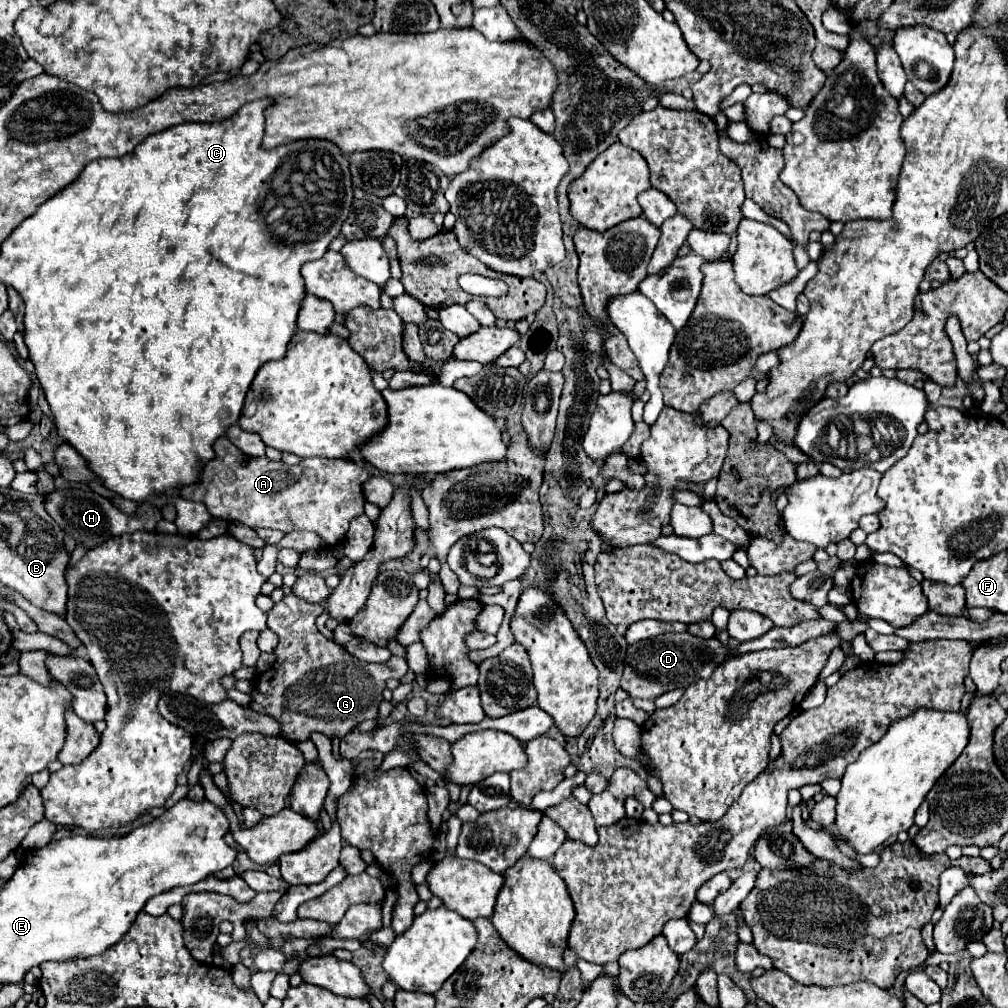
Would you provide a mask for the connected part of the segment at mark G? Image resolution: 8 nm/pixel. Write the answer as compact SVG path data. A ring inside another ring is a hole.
M286 595L268 611L268 629L278 633L284 651L276 651L274 667L258 677L256 689L250 693L254 699L250 707L258 713L272 713L282 723L288 741L306 741L314 731L328 737L344 737L362 721L376 719L386 681L402 679L408 671L402 657L394 655L386 663L364 663L326 639L316 627L316 617L322 609L320 603Z

